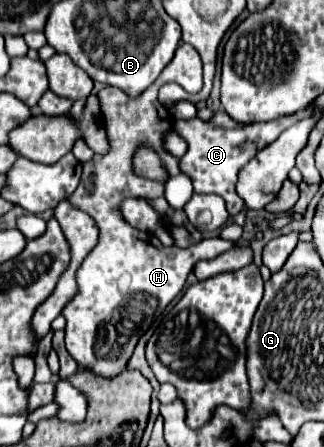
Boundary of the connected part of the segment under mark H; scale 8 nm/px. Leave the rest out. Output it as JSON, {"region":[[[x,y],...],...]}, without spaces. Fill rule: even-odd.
{"region":[[[180,45],[174,53],[172,63],[160,73],[160,77],[138,97],[128,97],[126,93],[122,93],[116,87],[104,87],[98,91],[98,99],[100,99],[100,117],[102,117],[102,125],[106,129],[108,135],[108,153],[106,155],[94,155],[90,161],[82,163],[82,179],[78,189],[68,197],[68,203],[74,205],[76,209],[88,213],[96,225],[98,225],[98,243],[96,247],[86,255],[86,259],[82,261],[80,269],[76,271],[76,285],[78,291],[76,295],[64,305],[62,315],[66,319],[66,349],[68,353],[78,361],[80,367],[90,367],[94,373],[104,375],[104,377],[114,377],[118,375],[126,363],[128,363],[128,351],[134,351],[134,345],[138,343],[138,337],[152,325],[152,321],[162,315],[162,311],[166,309],[166,305],[182,291],[188,273],[192,271],[192,267],[196,265],[196,261],[200,259],[212,259],[228,249],[234,247],[232,241],[224,241],[220,237],[204,237],[200,243],[194,243],[190,247],[166,247],[162,245],[156,235],[152,233],[144,233],[138,229],[132,229],[124,217],[120,215],[120,205],[124,199],[129,197],[155,199],[162,197],[162,185],[156,181],[144,181],[140,177],[136,177],[132,173],[132,165],[130,159],[134,155],[134,149],[140,143],[146,143],[150,147],[154,147],[158,151],[166,170],[170,176],[180,175],[180,159],[172,155],[168,155],[164,149],[164,137],[170,133],[172,129],[172,121],[168,111],[164,111],[164,105],[160,105],[158,97],[158,89],[164,83],[178,83],[182,85],[185,91],[194,94],[202,89],[202,61],[200,55],[196,53],[196,49],[192,49],[192,45]],[[136,293],[140,293],[140,309],[126,309],[126,301],[130,301]]]}

